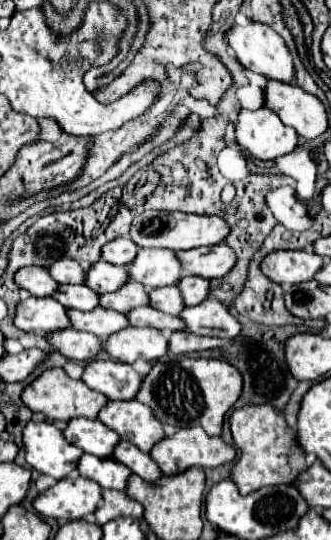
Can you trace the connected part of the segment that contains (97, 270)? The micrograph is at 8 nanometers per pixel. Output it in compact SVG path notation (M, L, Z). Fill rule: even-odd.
M99 261L99 263L91 265L91 269L87 273L87 287L91 287L97 293L111 293L111 291L127 285L127 281L131 281L127 277L127 269L111 265L107 261Z

